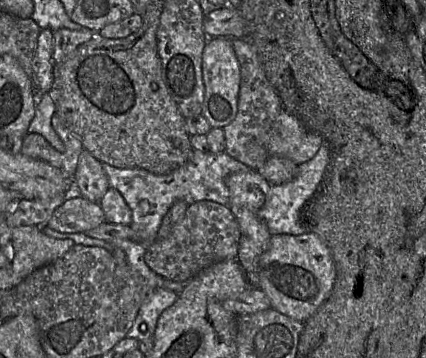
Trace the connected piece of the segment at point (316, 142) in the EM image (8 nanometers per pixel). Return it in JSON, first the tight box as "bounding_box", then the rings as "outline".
{"bounding_box":[225,38,324,170],"outline":[[[247,38],[231,39],[240,65],[240,91],[235,119],[225,126],[226,152],[233,158],[258,170],[272,156],[288,158],[300,165],[312,159],[324,138],[307,132],[300,120],[288,113],[277,92],[268,82],[253,44]]]}

